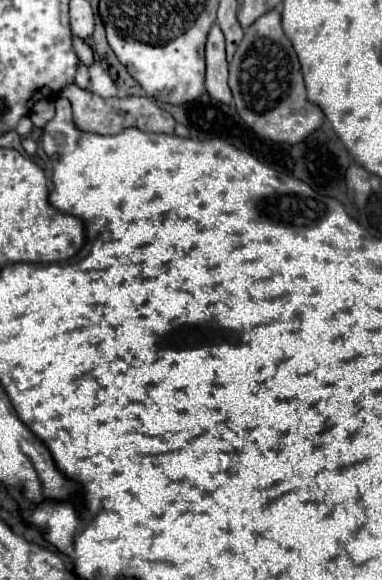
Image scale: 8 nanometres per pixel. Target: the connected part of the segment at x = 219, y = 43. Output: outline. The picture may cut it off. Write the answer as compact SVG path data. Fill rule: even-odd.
M215 23L207 37L207 77L205 89L217 101L229 105L233 101L229 85L227 85L227 59L225 59L225 35L221 33L219 25Z

